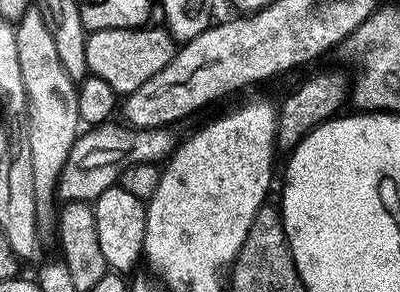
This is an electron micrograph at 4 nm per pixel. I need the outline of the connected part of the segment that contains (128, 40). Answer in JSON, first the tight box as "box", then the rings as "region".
{"box":[87,28,177,97],"region":[[[166,28],[137,30],[101,30],[92,32],[87,40],[87,61],[90,74],[101,77],[115,92],[126,97],[141,89],[157,73],[161,73],[177,52],[177,44]]]}

